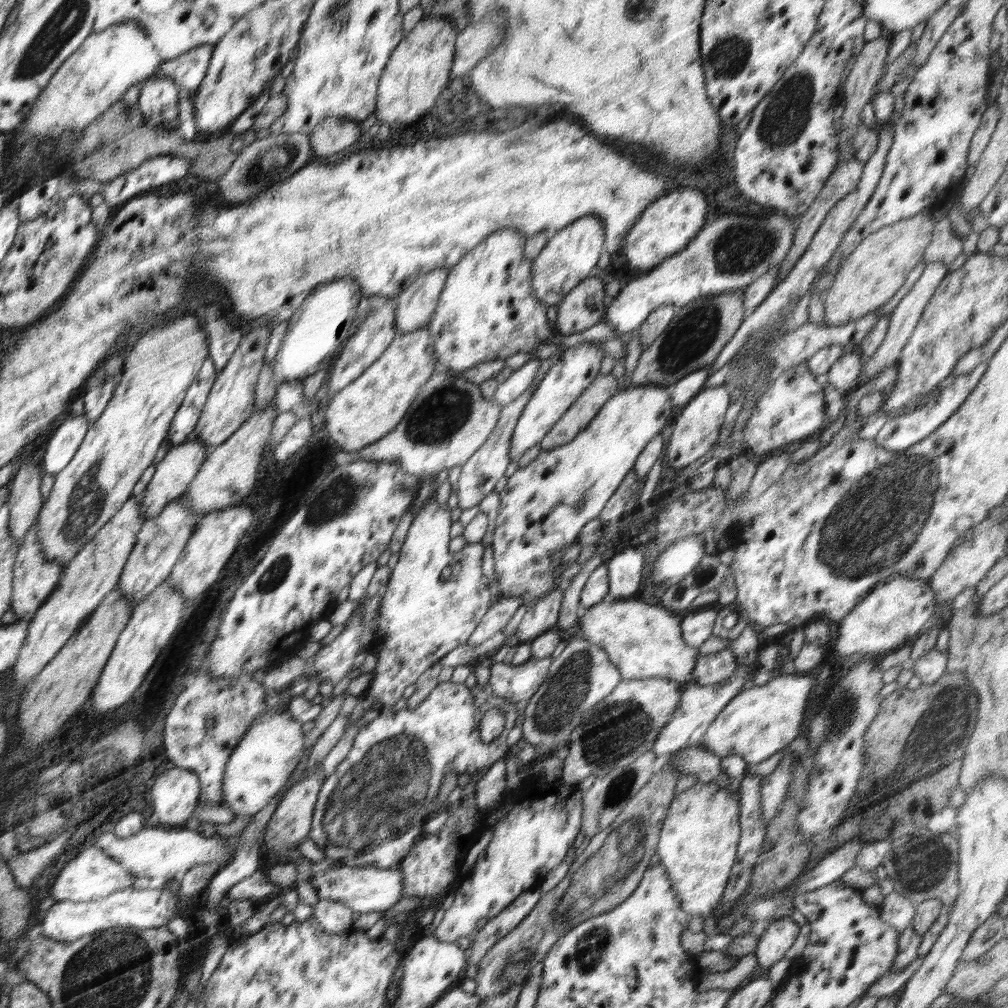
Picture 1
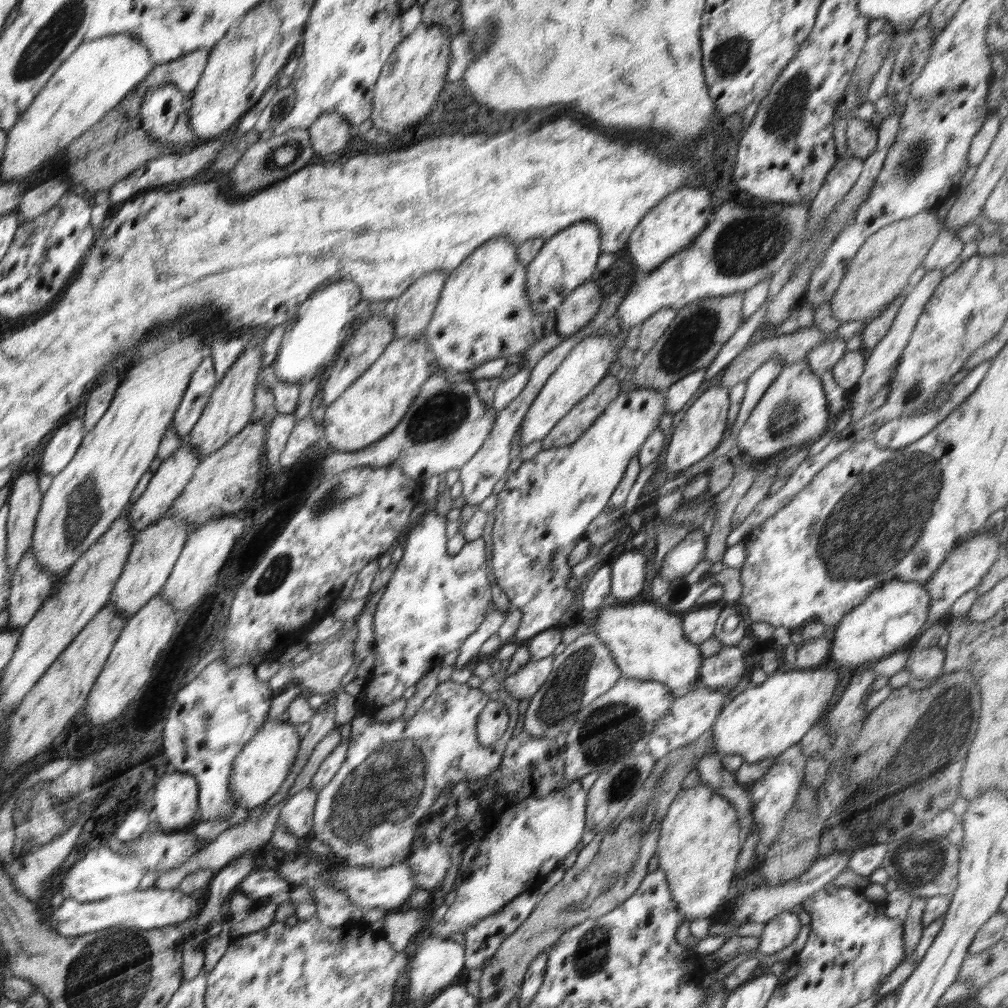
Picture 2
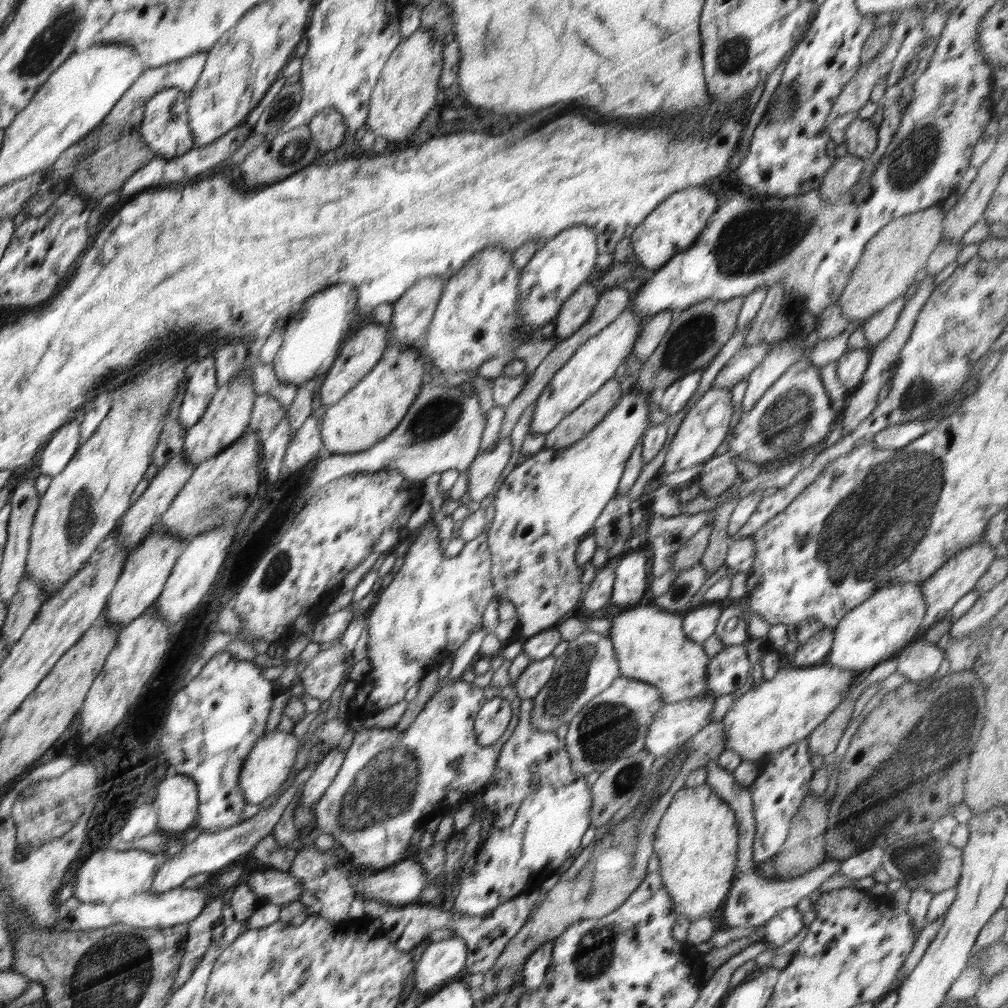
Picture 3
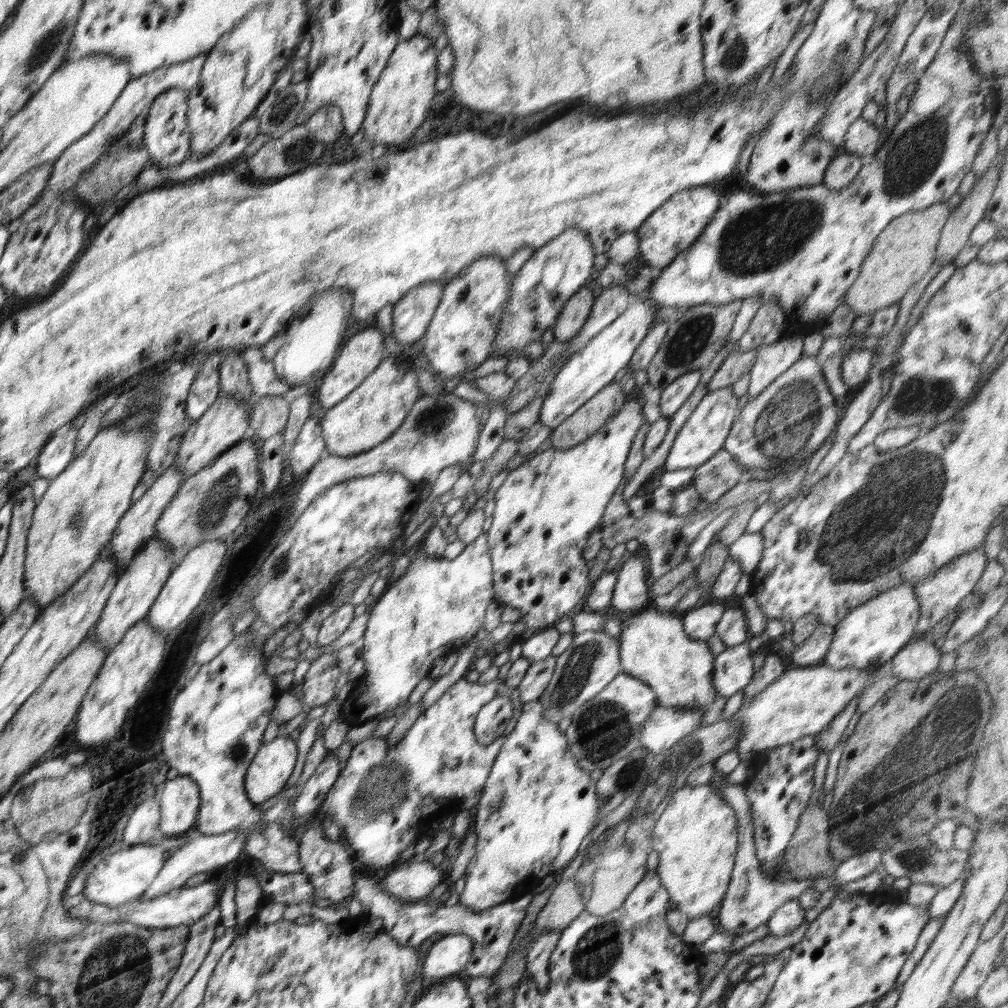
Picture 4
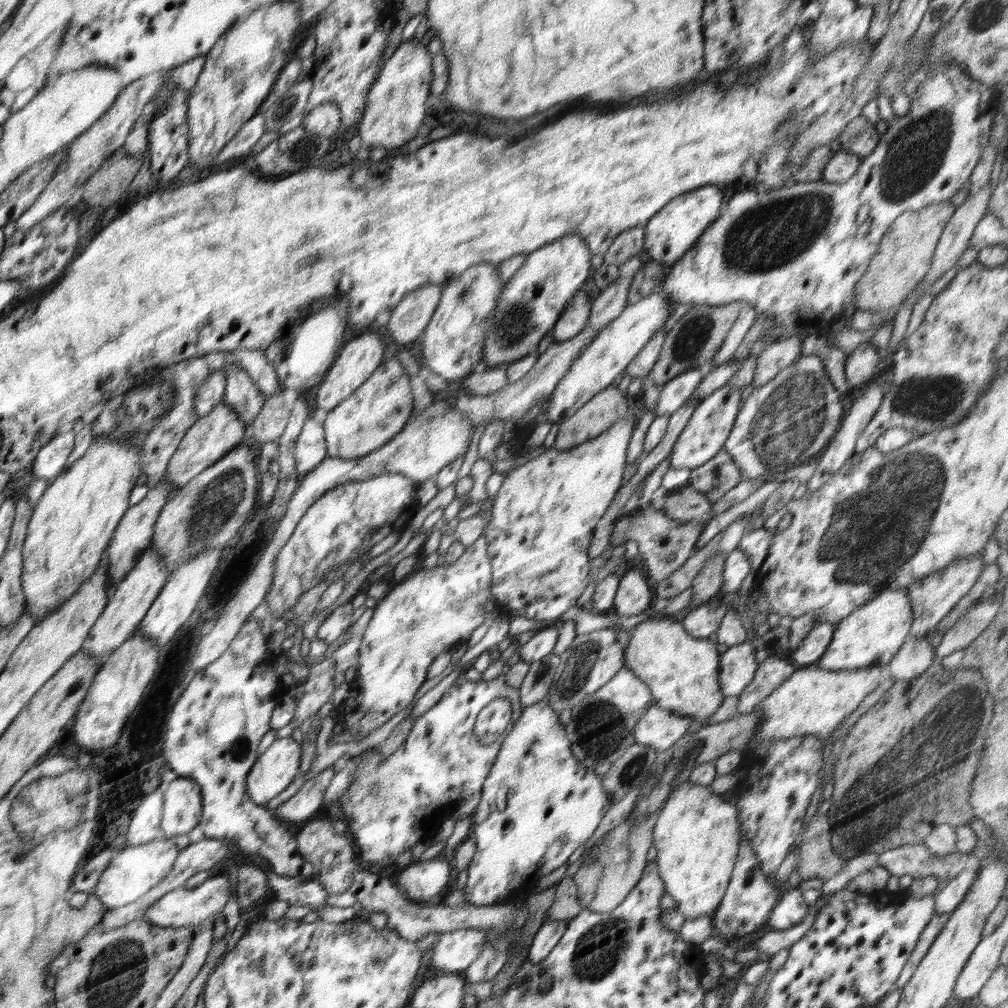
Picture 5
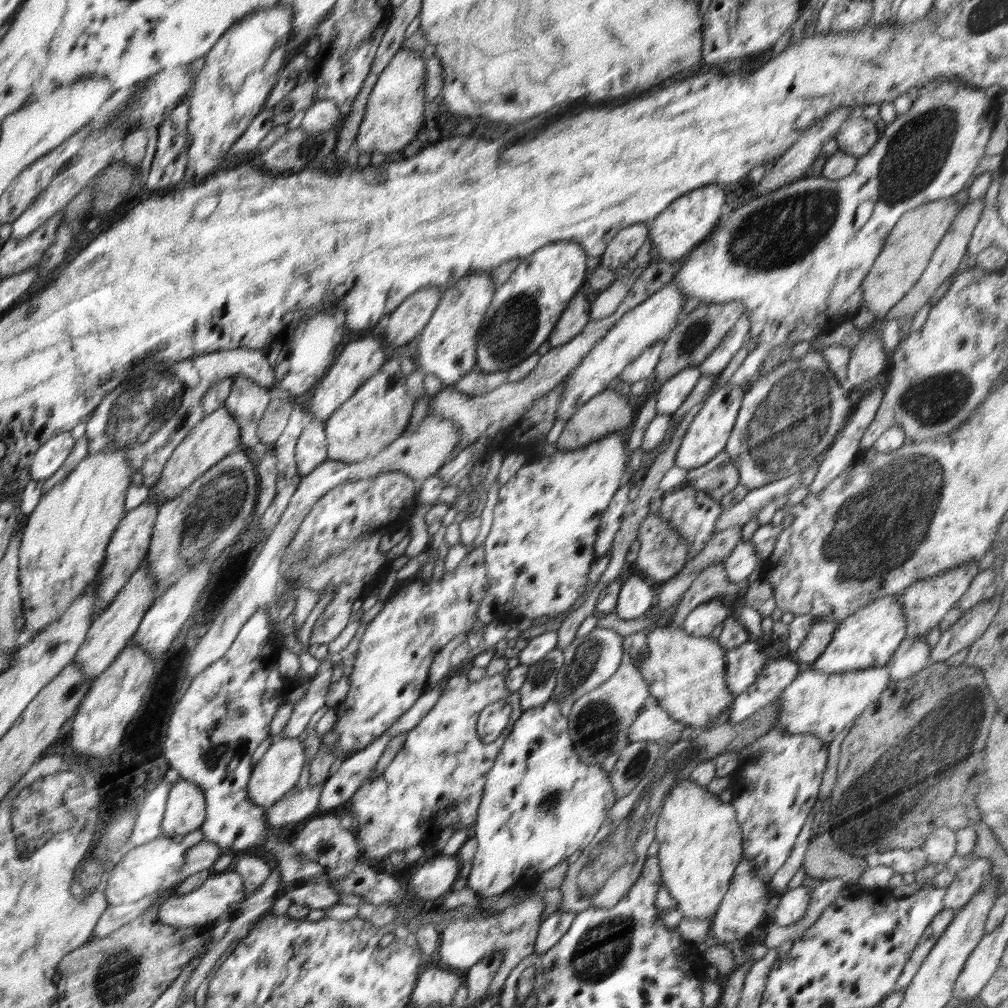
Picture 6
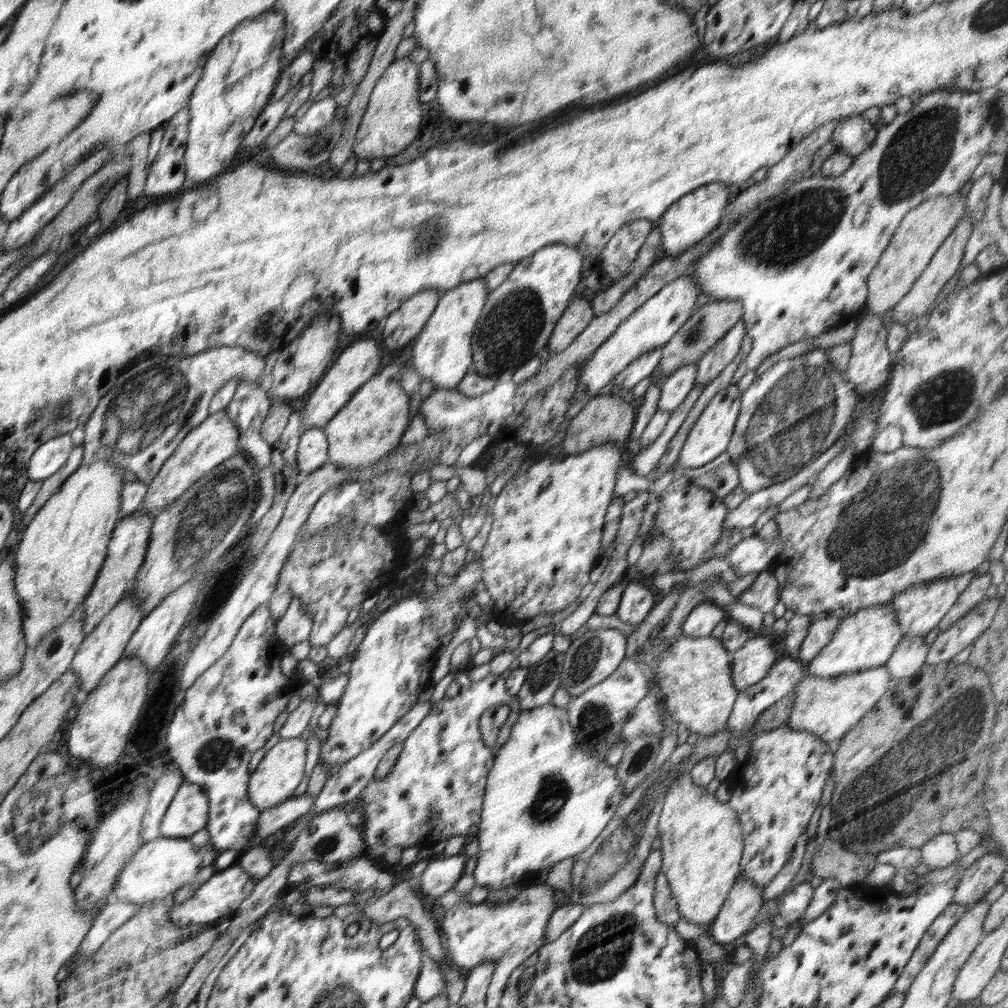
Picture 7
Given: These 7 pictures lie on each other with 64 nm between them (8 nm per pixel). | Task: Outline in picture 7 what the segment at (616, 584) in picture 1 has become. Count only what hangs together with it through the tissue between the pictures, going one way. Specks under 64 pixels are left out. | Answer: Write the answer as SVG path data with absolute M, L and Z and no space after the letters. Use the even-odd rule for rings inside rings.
M636 575L626 585L615 613L622 622L636 625L648 616L654 605L654 592L644 578Z

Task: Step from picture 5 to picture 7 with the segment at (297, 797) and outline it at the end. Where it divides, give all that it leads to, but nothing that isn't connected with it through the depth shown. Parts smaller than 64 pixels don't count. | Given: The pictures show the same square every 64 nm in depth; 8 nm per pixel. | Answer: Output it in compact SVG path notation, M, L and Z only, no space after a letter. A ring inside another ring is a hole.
M305 793L302 796L288 798L286 802L278 804L276 807L261 811L251 842L259 843L263 838L270 836L272 832L276 832L308 814L314 805L314 800L315 798Z

